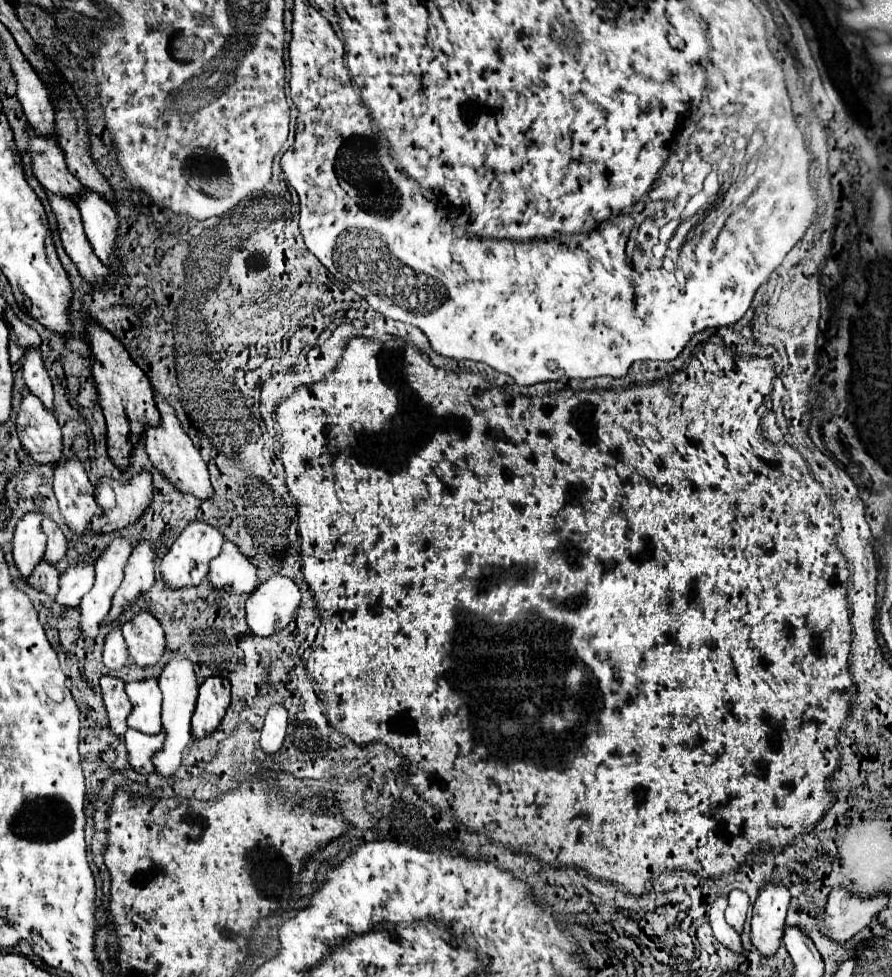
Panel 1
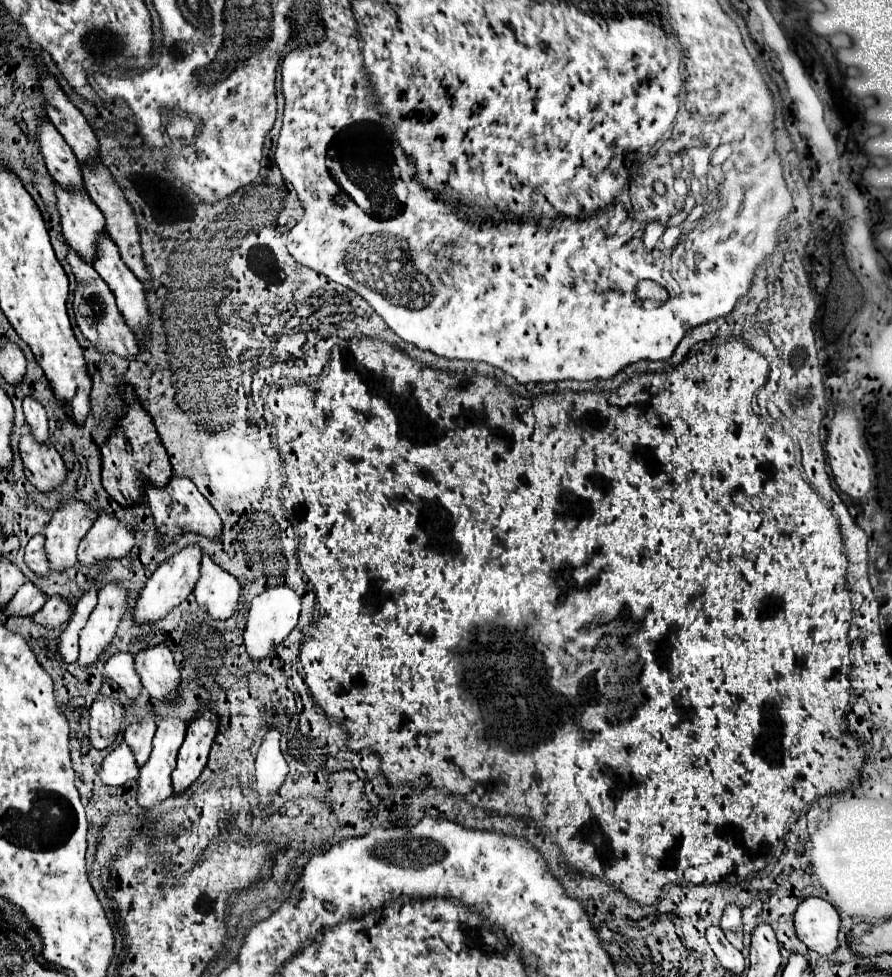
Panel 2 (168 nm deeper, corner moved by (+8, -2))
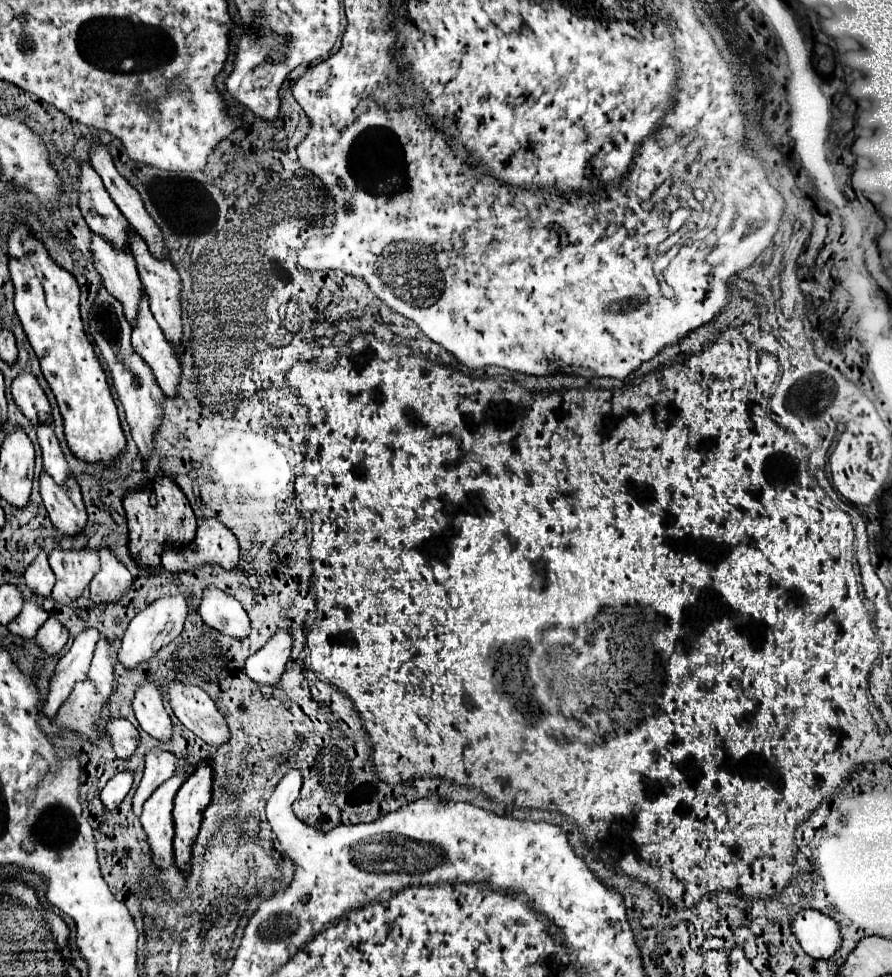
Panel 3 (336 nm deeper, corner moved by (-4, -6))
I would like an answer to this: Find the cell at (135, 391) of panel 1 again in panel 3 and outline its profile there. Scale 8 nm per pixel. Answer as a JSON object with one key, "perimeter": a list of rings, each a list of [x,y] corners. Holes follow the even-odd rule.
{"perimeter":[[[158,478],[154,484],[130,494],[124,500],[124,510],[128,516],[128,546],[130,556],[138,566],[146,566],[148,570],[160,570],[162,562],[162,550],[166,546],[170,548],[182,548],[188,546],[194,540],[196,534],[196,516],[186,502],[186,496],[182,490],[170,482],[170,478]],[[158,490],[158,502],[152,502],[152,494]]]}

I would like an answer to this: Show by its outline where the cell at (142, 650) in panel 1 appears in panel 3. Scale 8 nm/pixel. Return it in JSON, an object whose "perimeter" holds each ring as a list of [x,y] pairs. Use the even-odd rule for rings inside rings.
{"perimeter":[[[170,682],[168,694],[176,718],[204,742],[220,746],[230,740],[224,716],[202,688],[184,682]]]}

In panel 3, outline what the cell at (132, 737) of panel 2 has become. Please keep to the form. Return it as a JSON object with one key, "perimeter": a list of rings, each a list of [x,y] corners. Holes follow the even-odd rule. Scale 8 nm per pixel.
{"perimeter":[[[154,748],[146,754],[146,768],[144,768],[144,776],[142,782],[134,794],[132,800],[132,810],[136,816],[142,814],[142,806],[144,802],[150,798],[150,794],[166,780],[170,780],[174,776],[176,770],[176,756],[170,752],[164,752],[160,748]]]}

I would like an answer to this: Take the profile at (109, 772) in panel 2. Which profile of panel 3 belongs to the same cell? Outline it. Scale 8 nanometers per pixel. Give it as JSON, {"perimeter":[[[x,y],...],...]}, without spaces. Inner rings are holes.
{"perimeter":[[[118,772],[116,776],[112,776],[108,780],[108,784],[102,788],[100,792],[100,802],[106,810],[114,810],[120,806],[120,802],[124,800],[124,796],[130,792],[132,788],[132,772]]]}

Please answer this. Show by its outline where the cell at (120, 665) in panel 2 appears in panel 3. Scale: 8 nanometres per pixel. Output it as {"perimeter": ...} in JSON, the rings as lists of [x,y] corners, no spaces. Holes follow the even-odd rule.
{"perimeter":[[[144,682],[134,696],[132,702],[136,720],[140,722],[142,730],[148,732],[152,738],[160,742],[170,742],[172,738],[172,720],[162,704],[162,696],[154,682]]]}

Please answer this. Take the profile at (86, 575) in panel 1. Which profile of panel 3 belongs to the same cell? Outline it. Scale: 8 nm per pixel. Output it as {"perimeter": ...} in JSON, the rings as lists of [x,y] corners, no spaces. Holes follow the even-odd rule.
{"perimeter":[[[48,618],[46,620],[46,624],[38,630],[38,634],[36,634],[36,644],[48,654],[48,656],[54,656],[54,654],[58,654],[62,648],[64,648],[64,644],[66,644],[66,640],[68,640],[68,630],[56,620],[56,618]]]}

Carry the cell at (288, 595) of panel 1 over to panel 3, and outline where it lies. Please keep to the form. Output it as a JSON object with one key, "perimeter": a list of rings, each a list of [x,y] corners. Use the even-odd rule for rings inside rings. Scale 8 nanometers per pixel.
{"perimeter":[[[280,630],[262,650],[252,654],[244,662],[244,672],[256,684],[274,686],[280,682],[284,674],[290,650],[292,650],[292,634],[288,630]]]}

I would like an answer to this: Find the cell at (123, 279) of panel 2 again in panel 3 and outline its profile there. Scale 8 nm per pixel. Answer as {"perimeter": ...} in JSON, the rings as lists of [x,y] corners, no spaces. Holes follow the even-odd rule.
{"perimeter":[[[146,294],[142,296],[140,302],[138,324],[132,330],[132,348],[150,366],[154,380],[162,388],[164,396],[174,398],[178,394],[178,384],[182,374],[180,364],[172,344],[164,338],[162,328],[158,326],[158,322],[150,312]]]}

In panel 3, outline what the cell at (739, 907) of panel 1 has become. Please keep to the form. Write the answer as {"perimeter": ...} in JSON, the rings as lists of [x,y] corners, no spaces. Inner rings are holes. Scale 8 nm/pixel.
{"perimeter":[[[740,926],[734,930],[734,940],[736,940],[736,946],[740,946],[746,954],[748,960],[752,960],[756,956],[756,936],[752,934],[750,928],[746,926]]]}

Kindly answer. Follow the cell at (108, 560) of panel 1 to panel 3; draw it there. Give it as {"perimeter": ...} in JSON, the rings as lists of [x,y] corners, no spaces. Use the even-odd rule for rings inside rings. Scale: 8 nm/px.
{"perimeter":[[[86,630],[82,632],[72,648],[58,660],[54,674],[50,676],[50,690],[48,690],[48,698],[42,706],[42,714],[48,718],[54,718],[58,708],[66,702],[66,698],[70,696],[72,688],[76,682],[82,682],[86,678],[86,670],[88,664],[92,660],[94,654],[94,646],[98,642],[100,634],[98,630]]]}

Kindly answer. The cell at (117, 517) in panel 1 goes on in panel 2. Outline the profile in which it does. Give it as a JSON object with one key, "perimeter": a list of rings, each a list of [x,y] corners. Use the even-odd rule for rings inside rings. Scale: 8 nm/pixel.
{"perimeter":[[[98,510],[100,518],[90,532],[82,538],[78,548],[78,560],[82,564],[94,564],[104,558],[122,558],[134,546],[134,526],[116,518],[106,510]]]}

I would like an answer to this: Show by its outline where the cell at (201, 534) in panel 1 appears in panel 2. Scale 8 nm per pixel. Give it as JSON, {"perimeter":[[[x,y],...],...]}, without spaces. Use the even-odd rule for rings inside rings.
{"perimeter":[[[188,544],[178,554],[170,556],[154,570],[152,578],[146,582],[144,590],[140,592],[140,598],[136,600],[136,608],[134,608],[136,624],[158,620],[158,618],[166,616],[182,600],[186,600],[186,596],[194,590],[194,586],[200,578],[200,558],[202,558],[202,548],[198,544]]]}

